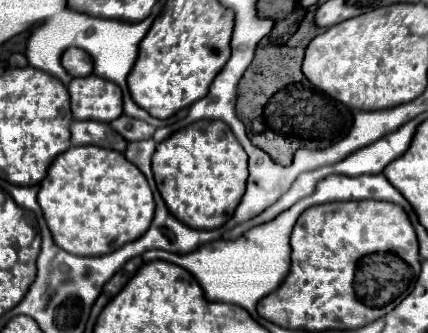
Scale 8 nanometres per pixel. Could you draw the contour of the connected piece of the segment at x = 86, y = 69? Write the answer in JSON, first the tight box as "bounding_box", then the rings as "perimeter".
{"bounding_box":[62,47,94,77],"perimeter":[[[70,47],[64,51],[62,55],[62,67],[72,75],[72,77],[84,77],[90,75],[94,65],[92,65],[92,57],[78,47]]]}

